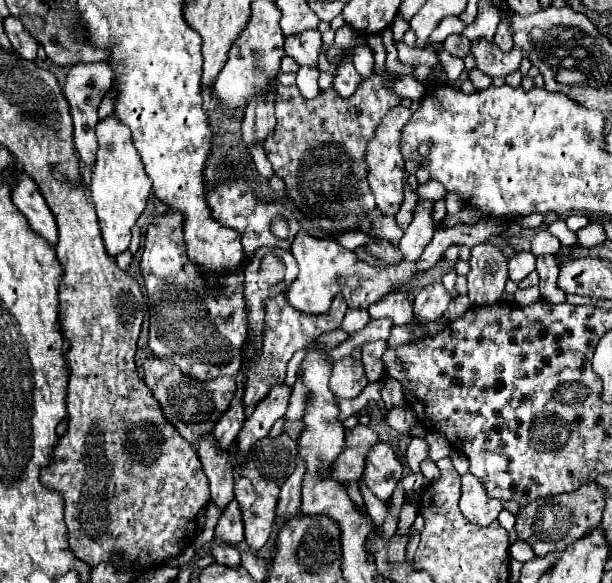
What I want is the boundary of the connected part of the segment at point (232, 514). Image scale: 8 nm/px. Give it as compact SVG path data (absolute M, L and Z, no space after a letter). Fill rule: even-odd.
M231 500L229 506L225 506L215 526L215 540L227 542L227 544L239 544L243 540L243 516L237 500Z

